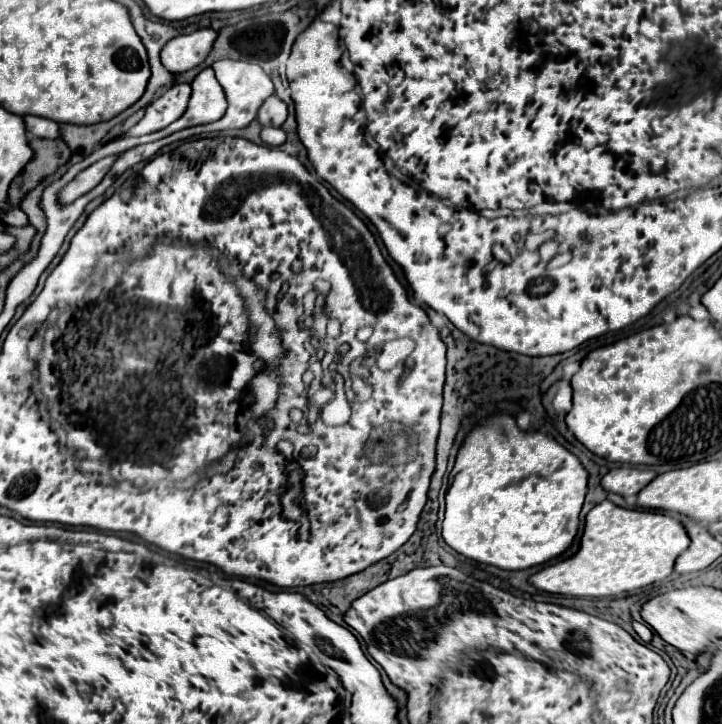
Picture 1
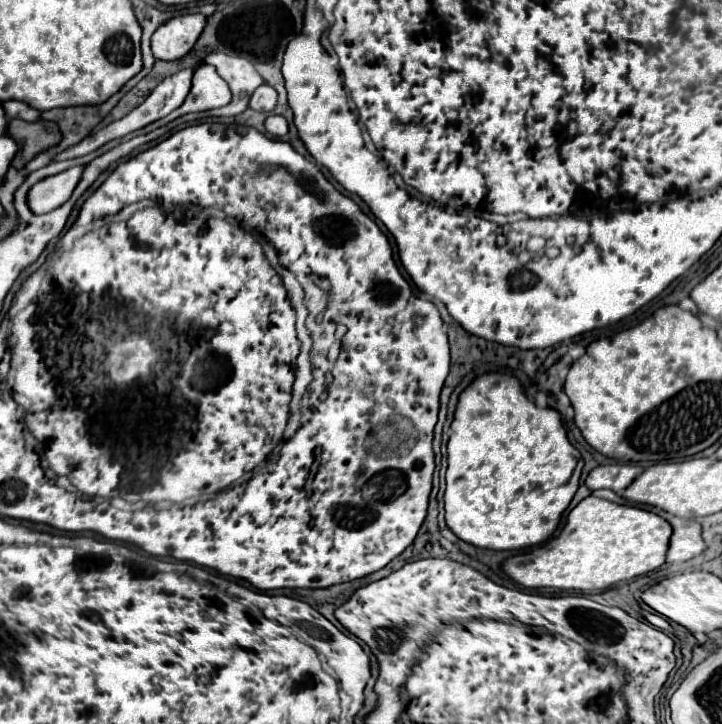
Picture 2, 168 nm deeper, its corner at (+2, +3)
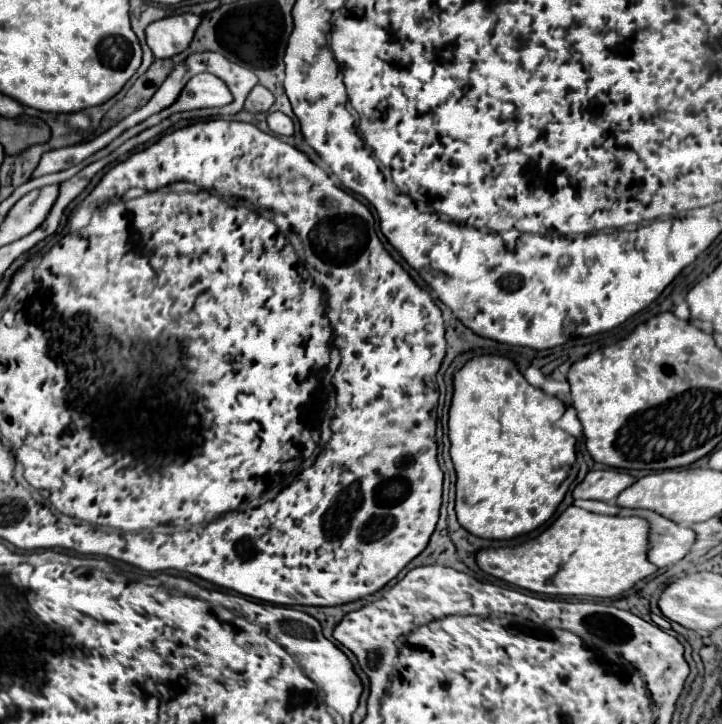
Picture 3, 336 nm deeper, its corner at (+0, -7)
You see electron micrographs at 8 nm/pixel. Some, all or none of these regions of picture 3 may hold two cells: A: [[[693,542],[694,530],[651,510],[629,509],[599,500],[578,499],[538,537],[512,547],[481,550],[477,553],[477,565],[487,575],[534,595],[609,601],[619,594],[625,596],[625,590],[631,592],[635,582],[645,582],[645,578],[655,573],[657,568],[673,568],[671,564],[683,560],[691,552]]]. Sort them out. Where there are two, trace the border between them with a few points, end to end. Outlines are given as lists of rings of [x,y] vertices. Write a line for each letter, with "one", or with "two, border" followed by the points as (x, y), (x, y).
A: two, border (574, 505), (596, 513), (643, 517), (650, 527), (651, 547), (647, 556), (656, 568)

